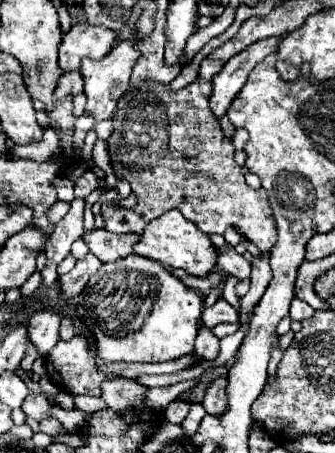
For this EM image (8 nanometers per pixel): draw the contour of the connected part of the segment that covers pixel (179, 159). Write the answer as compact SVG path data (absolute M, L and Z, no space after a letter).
M196 76L192 84L182 90L172 92L168 86L162 86L152 80L144 80L140 88L130 88L132 100L126 108L120 108L112 120L114 130L106 140L110 152L110 164L118 180L124 180L132 186L138 202L132 208L112 206L110 202L102 204L104 228L112 234L142 234L144 226L162 216L172 208L178 208L184 218L198 222L198 228L204 234L224 234L228 226L236 228L248 242L258 250L270 250L276 240L276 222L268 194L264 188L252 190L242 174L242 168L234 162L232 136L224 136L218 118L208 108L208 98L212 94L212 82Z

